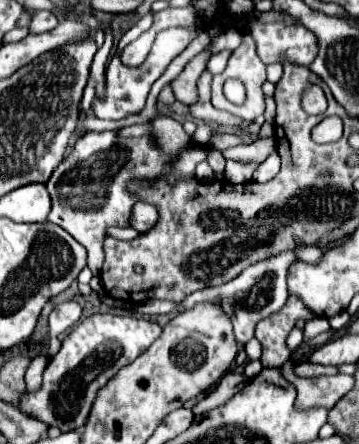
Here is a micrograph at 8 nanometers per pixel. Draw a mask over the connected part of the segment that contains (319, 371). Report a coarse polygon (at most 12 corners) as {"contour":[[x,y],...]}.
{"contour":[[294,365],[296,377],[322,377],[338,373],[334,367],[312,365]]}

